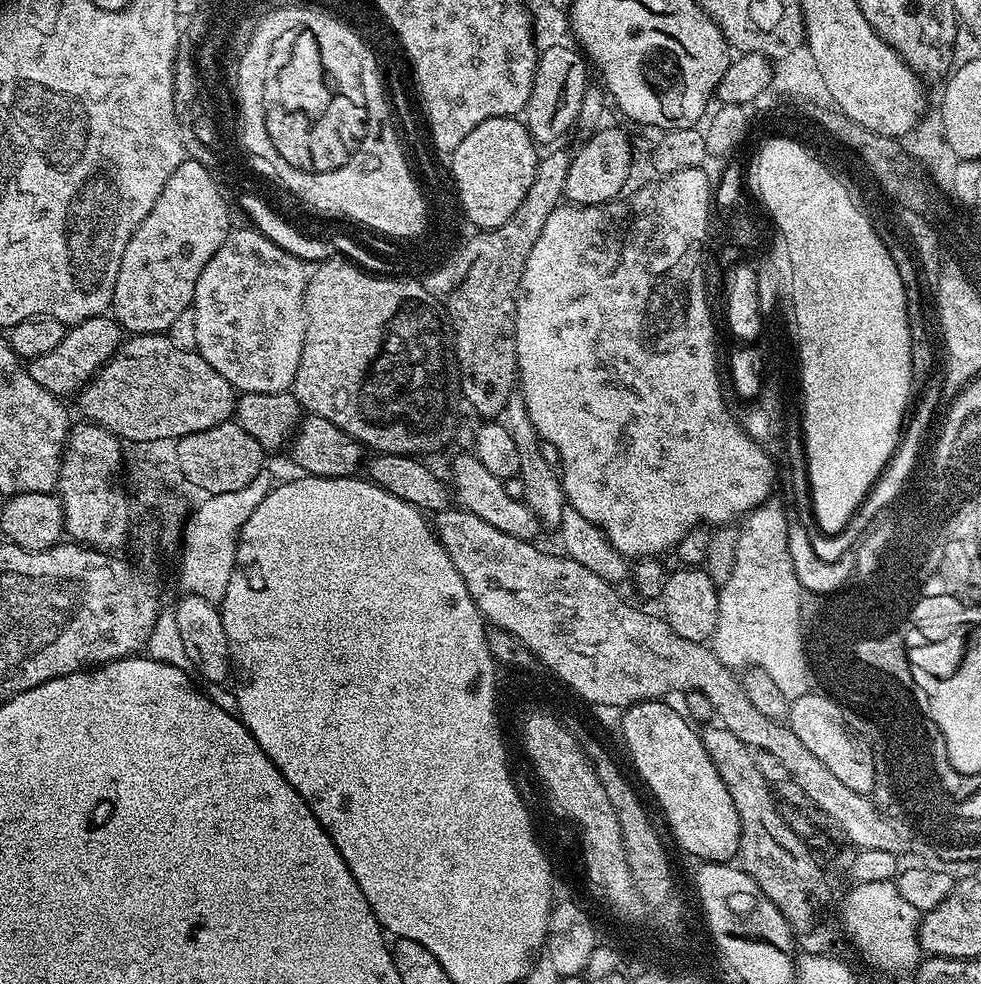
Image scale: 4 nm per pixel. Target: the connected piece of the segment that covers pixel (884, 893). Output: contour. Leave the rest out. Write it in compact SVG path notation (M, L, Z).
M892 880L853 883L852 889L838 904L838 924L850 939L856 940L860 952L876 968L908 968L921 959L920 921L922 914L898 894Z

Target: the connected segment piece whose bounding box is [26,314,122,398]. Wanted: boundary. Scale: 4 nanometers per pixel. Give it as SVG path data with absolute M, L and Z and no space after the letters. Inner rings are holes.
M111 315L86 318L81 324L71 325L65 331L62 342L54 346L54 350L38 354L38 358L27 361L26 367L30 378L34 378L34 382L38 382L38 386L42 386L42 390L50 395L57 398L75 397L91 376L96 375L96 371L115 354L121 342L120 323L113 320Z

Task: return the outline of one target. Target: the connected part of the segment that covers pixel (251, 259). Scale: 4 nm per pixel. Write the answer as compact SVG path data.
M256 228L238 229L229 231L226 242L222 242L222 246L218 250L218 254L214 254L214 258L210 258L210 262L206 262L206 270L202 270L202 278L198 278L198 286L194 290L194 298L192 299L192 309L194 310L194 326L198 333L198 346L196 351L200 353L202 358L206 358L206 362L210 362L210 366L214 366L214 370L218 370L218 374L222 374L222 378L226 378L231 382L233 388L240 392L287 392L291 389L294 382L294 374L298 374L298 362L302 358L302 346L306 338L306 310L304 309L304 295L306 294L306 286L308 285L309 269L303 260L299 260L294 254L287 253L286 250L280 249Z

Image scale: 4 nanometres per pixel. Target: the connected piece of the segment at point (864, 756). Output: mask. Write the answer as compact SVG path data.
M814 690L791 701L787 723L799 740L843 783L858 794L867 796L874 790L874 754L872 746L844 721L845 709L831 695Z

